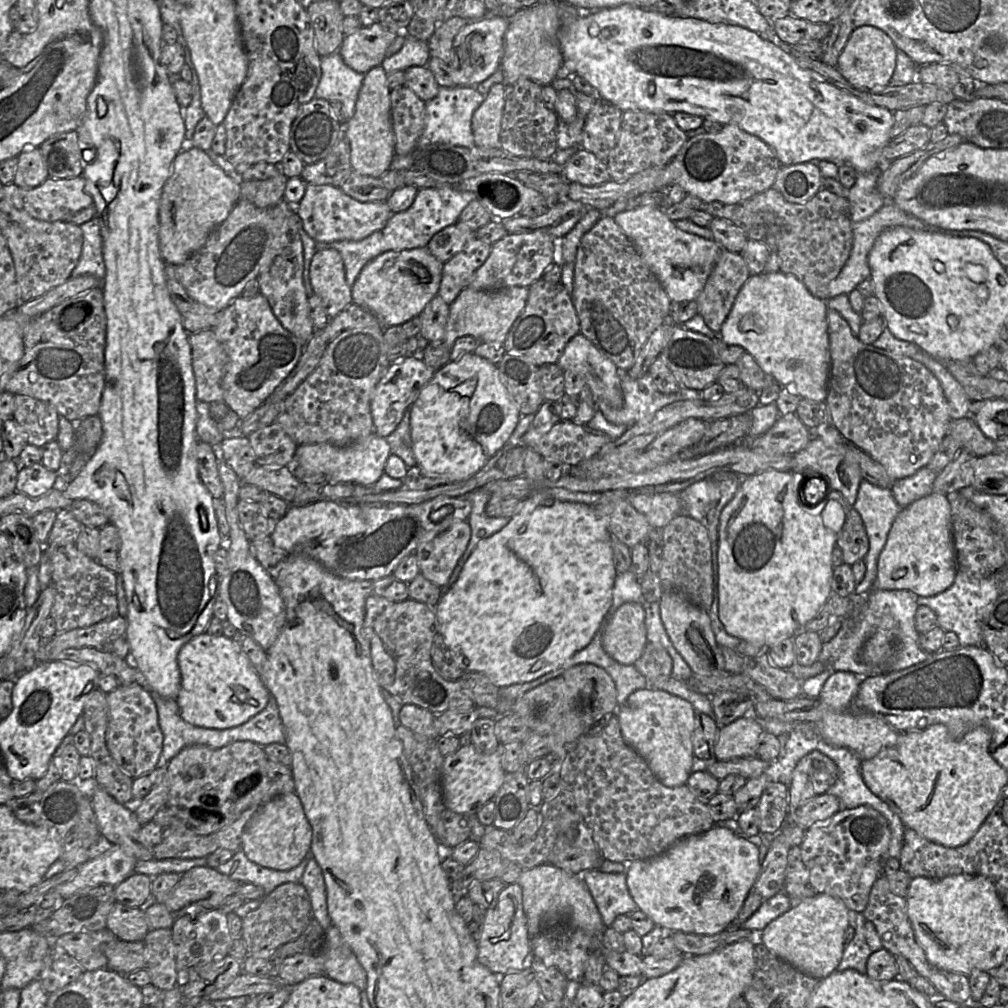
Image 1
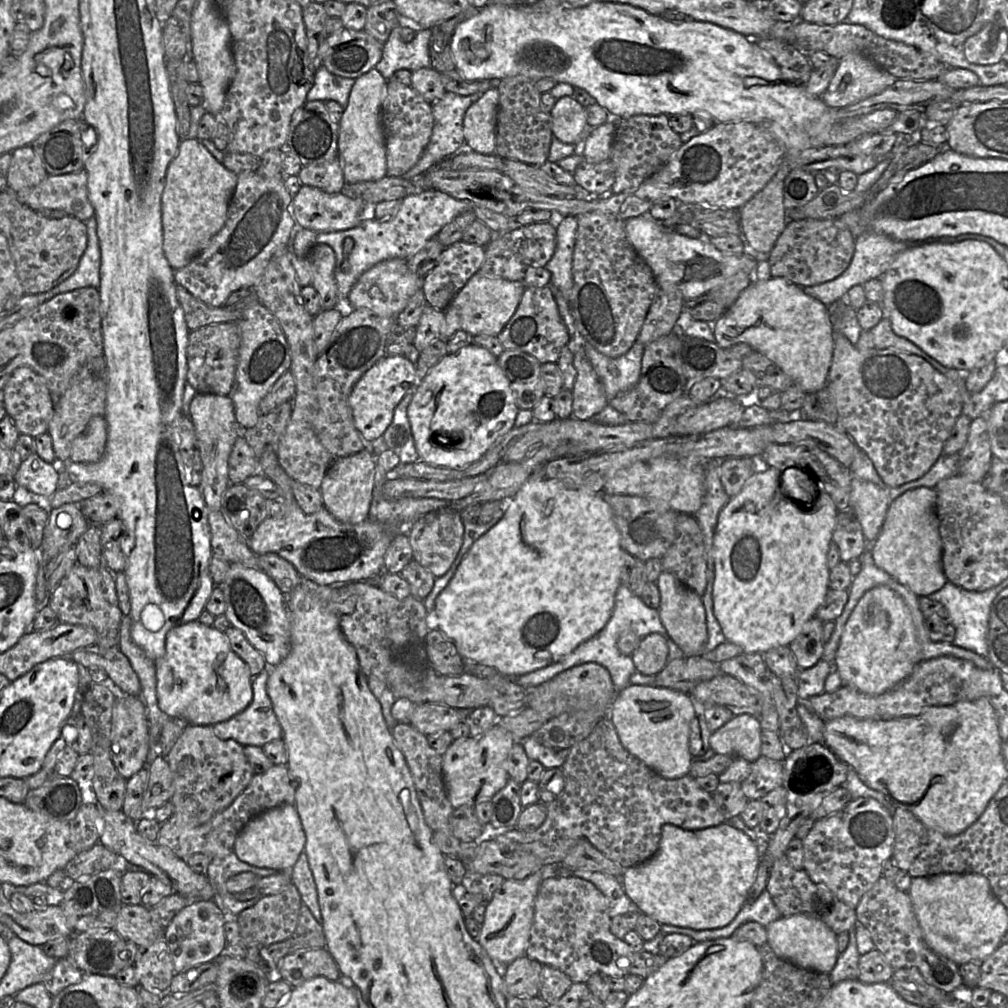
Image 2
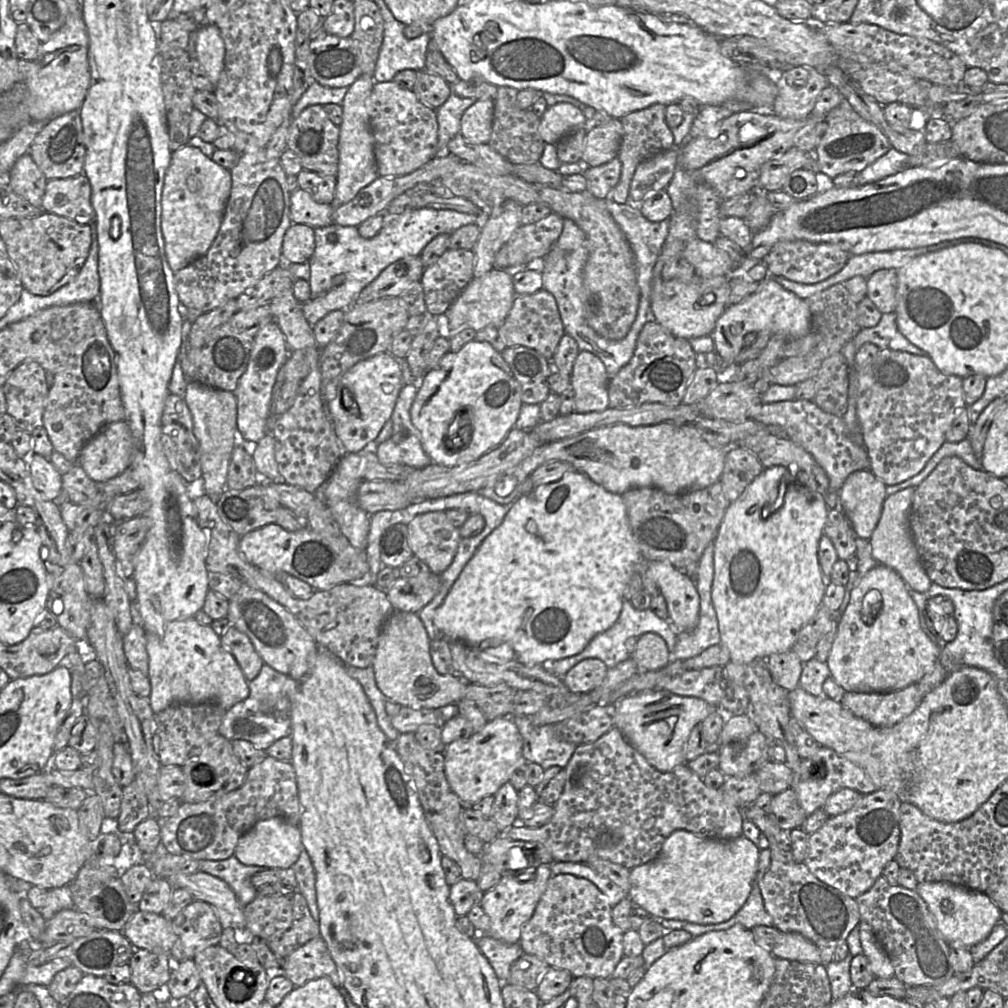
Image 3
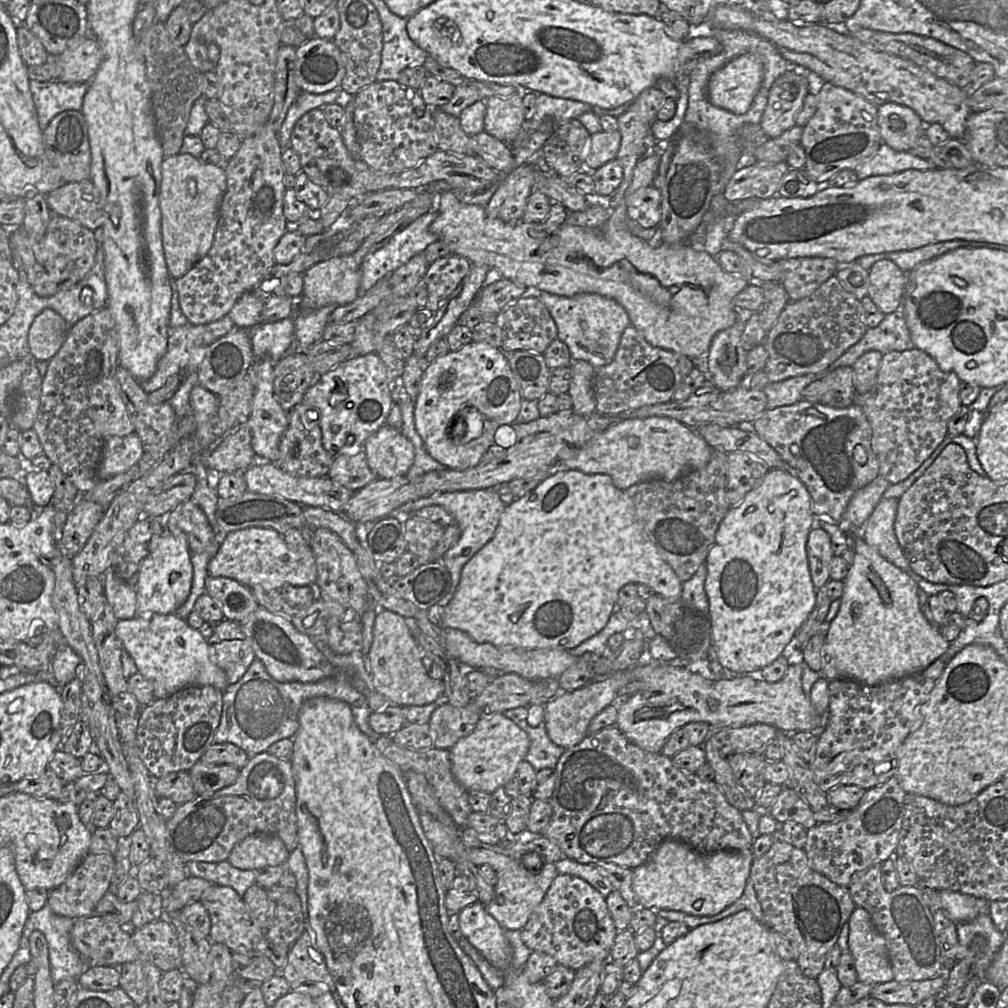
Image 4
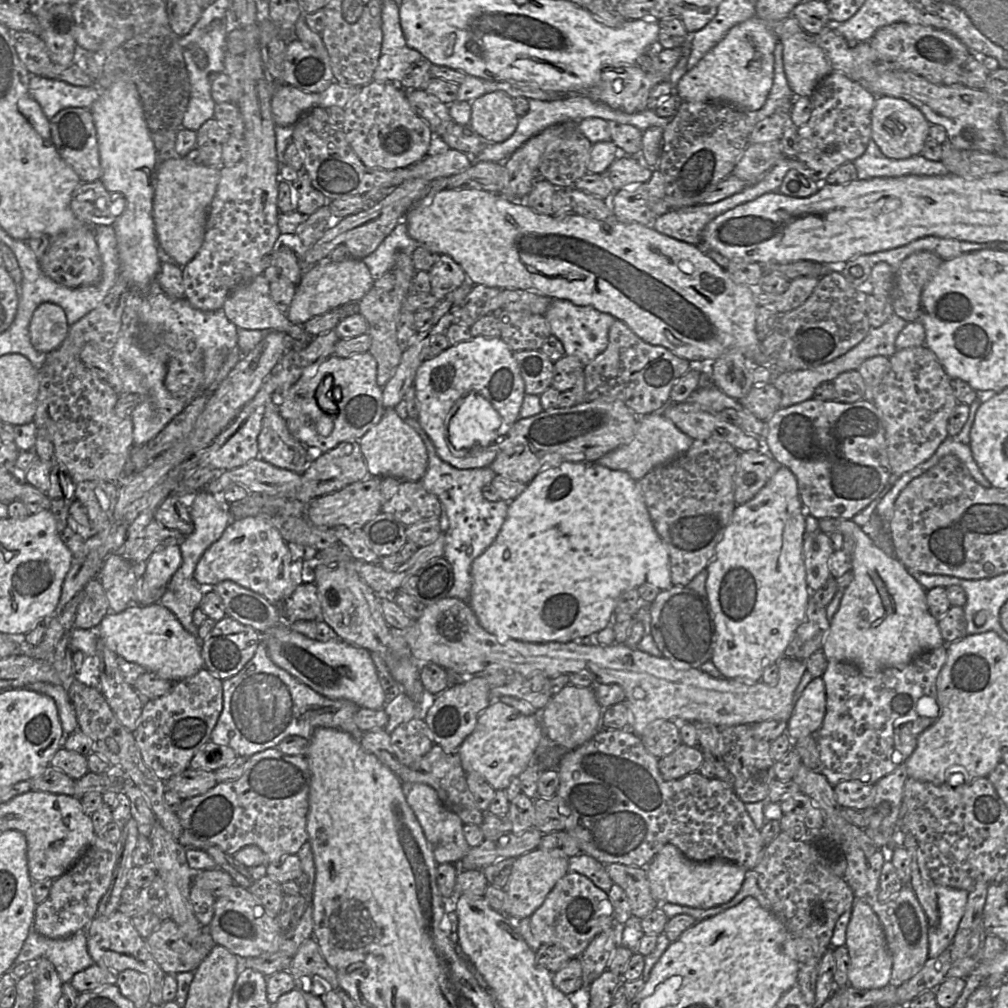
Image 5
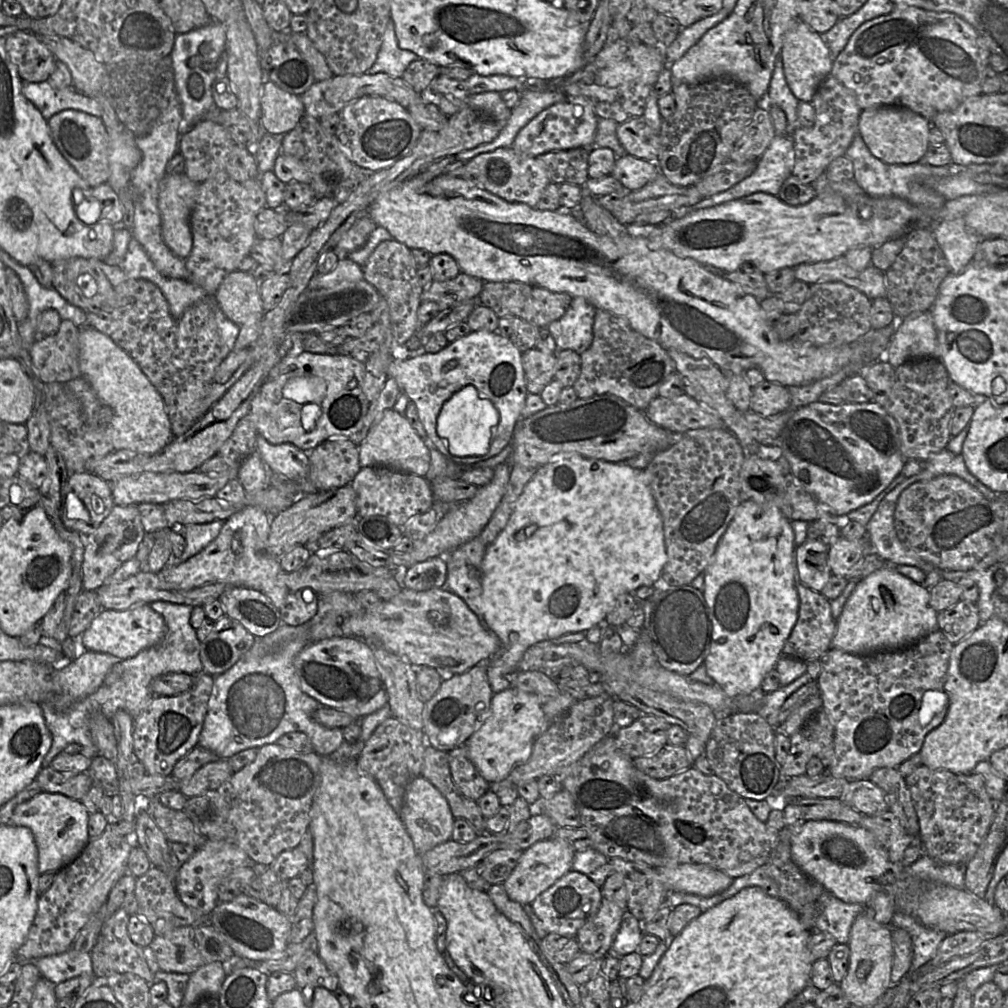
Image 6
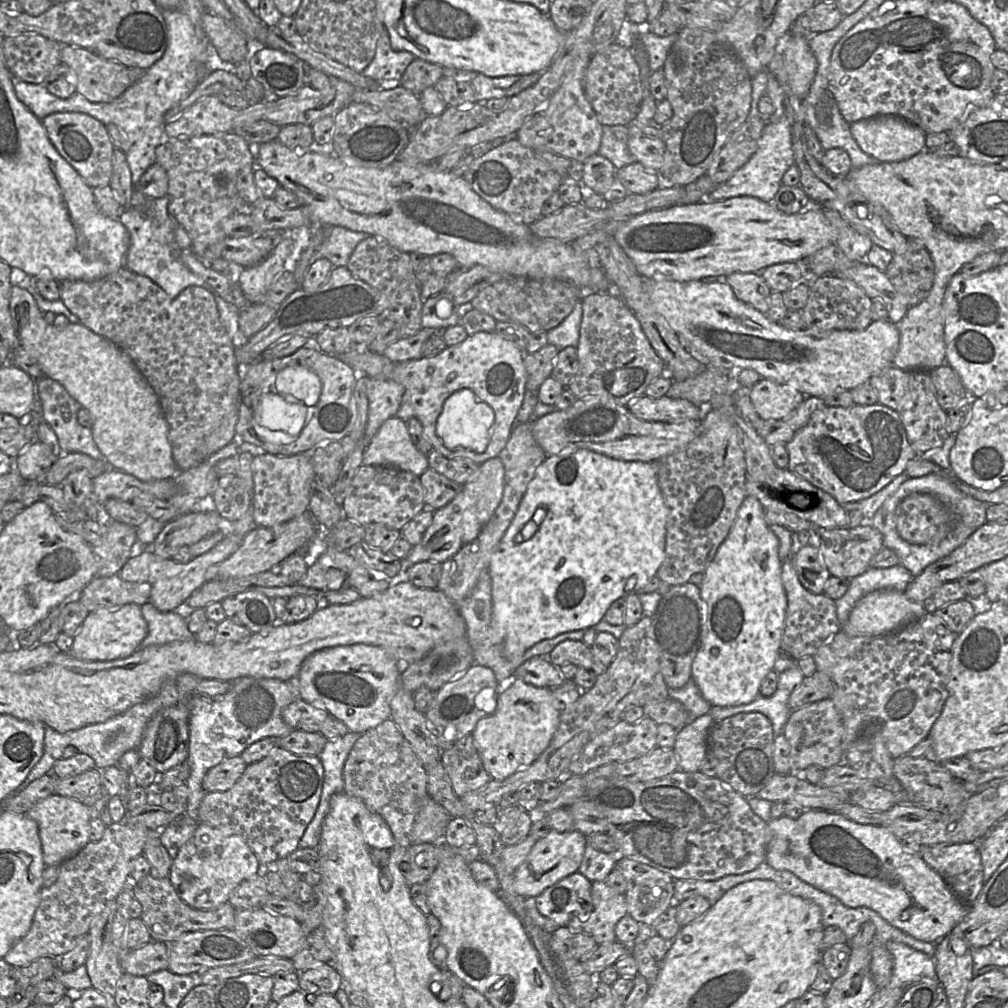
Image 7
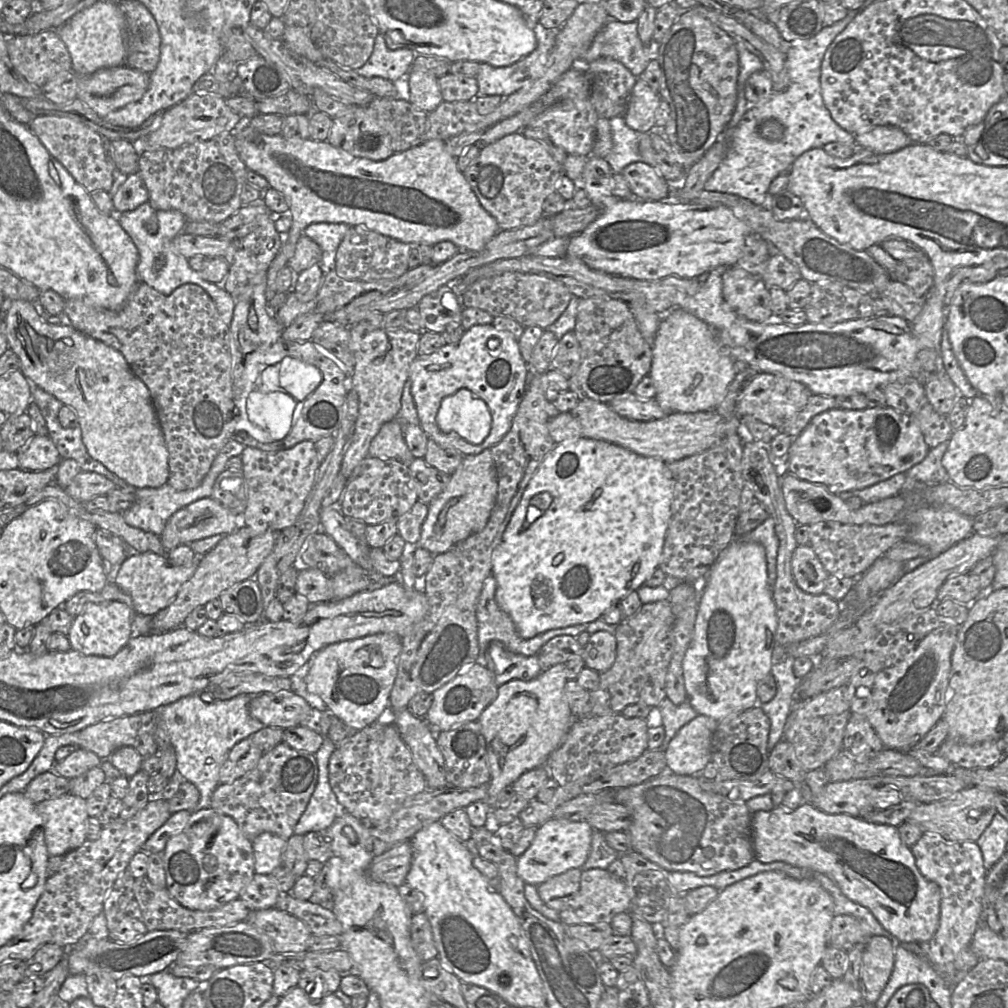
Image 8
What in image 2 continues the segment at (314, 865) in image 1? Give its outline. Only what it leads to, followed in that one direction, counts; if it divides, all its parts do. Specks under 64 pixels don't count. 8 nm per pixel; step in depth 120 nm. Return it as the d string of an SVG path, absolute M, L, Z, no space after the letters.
M305 851L301 852L297 862L291 868L291 881L297 887L302 902L307 905L315 919L323 927L317 887Z

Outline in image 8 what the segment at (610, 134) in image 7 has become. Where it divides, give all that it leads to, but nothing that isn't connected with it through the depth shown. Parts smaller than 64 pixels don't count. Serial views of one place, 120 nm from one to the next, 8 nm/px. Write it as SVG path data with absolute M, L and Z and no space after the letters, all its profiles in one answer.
M623 116L609 119L613 148L605 158L614 173L622 173L631 163L642 161L639 152L639 143L647 132L639 132L627 126Z

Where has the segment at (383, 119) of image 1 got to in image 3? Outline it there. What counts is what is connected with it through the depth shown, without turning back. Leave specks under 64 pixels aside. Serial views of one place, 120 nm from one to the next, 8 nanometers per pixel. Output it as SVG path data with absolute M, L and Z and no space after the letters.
M360 75L349 87L342 102L343 117L339 126L338 174L332 205L339 206L351 201L357 193L378 178L374 155L374 139L367 110L369 98L375 84L373 76Z

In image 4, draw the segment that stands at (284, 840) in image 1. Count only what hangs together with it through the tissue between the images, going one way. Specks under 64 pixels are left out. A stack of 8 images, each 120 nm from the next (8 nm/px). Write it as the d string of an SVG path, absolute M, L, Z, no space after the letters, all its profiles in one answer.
M252 834L238 842L228 857L228 862L241 870L261 870L285 864L290 852L281 839L265 834Z

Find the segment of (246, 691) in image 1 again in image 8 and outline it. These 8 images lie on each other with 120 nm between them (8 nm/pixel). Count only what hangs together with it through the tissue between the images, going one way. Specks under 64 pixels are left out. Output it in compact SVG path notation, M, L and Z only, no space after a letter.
M121 601L87 603L78 616L74 617L67 634L71 649L84 655L112 657L117 654L132 636L133 609Z

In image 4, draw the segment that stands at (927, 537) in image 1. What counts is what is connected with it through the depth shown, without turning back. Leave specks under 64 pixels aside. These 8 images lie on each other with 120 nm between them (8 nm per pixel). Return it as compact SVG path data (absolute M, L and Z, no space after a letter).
M882 498L862 530L854 535L862 537L882 557L915 579L917 575L911 570L895 534L894 524L898 503L897 498Z

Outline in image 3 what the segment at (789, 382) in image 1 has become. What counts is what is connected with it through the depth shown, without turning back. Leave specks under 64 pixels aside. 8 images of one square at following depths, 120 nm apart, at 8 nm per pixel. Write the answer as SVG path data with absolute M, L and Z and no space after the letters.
M771 277L758 283L760 285L755 293L741 303L725 309L710 334L714 341L714 351L726 364L734 363L743 349L745 335L750 332L768 331L772 335L798 339L811 331L811 312L807 301L786 290Z

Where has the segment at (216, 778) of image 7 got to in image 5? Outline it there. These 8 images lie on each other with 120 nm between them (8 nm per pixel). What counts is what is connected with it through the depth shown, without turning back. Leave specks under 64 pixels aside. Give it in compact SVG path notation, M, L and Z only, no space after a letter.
M189 767L166 781L167 789L176 792L183 800L204 794L216 784L214 771L193 770Z

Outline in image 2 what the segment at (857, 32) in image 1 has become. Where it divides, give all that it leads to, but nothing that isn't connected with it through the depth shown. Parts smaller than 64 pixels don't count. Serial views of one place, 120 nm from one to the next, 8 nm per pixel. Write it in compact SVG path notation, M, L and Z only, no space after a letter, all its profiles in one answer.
M851 52L839 60L821 98L828 107L841 108L879 94L895 81L894 76L865 55Z

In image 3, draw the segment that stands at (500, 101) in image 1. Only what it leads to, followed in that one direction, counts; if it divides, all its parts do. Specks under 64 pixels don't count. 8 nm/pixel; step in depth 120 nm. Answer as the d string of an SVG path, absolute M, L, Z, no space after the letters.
M478 99L461 118L460 134L470 143L488 144L493 124L493 99Z

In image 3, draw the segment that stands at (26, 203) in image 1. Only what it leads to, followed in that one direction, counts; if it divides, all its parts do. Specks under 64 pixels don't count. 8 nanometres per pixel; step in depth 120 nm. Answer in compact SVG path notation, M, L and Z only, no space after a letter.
M80 174L65 179L51 179L46 183L41 208L43 211L73 220L81 225L96 223L91 203L91 184Z

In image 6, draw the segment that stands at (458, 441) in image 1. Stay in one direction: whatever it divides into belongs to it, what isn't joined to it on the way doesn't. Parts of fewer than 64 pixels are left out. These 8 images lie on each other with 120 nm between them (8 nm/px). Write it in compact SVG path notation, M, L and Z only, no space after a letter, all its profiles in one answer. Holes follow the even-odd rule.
M471 331L434 354L422 350L414 354L396 353L389 364L388 377L394 378L402 392L415 404L419 420L435 448L459 465L473 465L498 455L512 441L528 393L521 356L517 347L497 331ZM466 385L473 385L478 393L489 399L499 414L499 422L492 431L490 448L482 456L455 456L437 434L437 418L443 404Z

